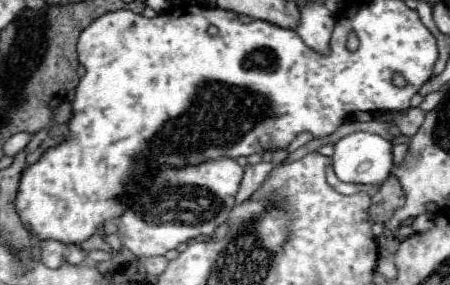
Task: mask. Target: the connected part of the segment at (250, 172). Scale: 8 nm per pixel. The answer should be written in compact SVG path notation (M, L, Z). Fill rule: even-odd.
M258 162L254 166L246 166L244 168L244 178L240 184L240 190L236 194L236 204L242 204L250 198L250 194L262 184L262 180L266 180L266 176L270 174L270 170L274 168L272 162Z

